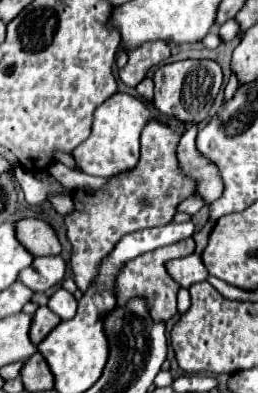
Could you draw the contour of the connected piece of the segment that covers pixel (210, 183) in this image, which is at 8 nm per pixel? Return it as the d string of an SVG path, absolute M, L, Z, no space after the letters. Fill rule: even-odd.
M197 125L187 129L187 133L181 137L177 147L177 161L181 171L197 181L193 195L201 197L209 205L211 201L221 197L223 183L217 173L217 167L199 155L195 147L195 137L197 137Z

